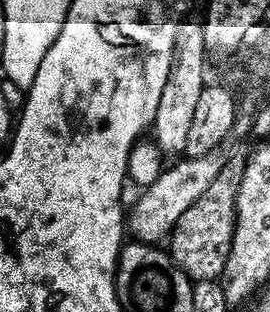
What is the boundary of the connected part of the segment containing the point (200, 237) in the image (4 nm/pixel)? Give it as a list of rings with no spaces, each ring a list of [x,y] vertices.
[[[237,156],[225,164],[208,189],[204,190],[203,196],[183,212],[167,238],[167,253],[193,282],[218,280],[224,275],[235,232],[239,182],[243,180],[244,167],[244,161]]]

